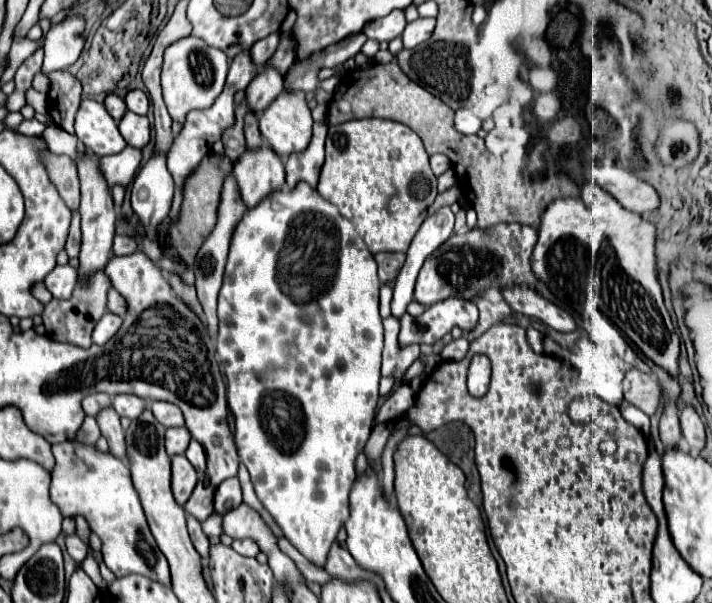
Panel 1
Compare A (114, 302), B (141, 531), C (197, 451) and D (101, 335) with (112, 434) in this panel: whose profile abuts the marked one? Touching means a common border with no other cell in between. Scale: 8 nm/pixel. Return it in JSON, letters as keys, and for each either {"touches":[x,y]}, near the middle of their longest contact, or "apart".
{"A":"apart","B":{"touches":[117,456]},"C":"apart","D":"apart"}

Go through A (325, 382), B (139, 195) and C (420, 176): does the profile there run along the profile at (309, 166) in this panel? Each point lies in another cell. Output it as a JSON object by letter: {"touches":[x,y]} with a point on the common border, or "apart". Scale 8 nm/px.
{"A":{"touches":[299,182]},"B":"apart","C":{"touches":[324,157]}}

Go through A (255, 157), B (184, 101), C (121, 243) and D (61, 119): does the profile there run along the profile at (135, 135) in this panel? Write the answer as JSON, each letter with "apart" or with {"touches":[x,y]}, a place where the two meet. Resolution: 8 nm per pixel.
{"A":"apart","B":"apart","C":"apart","D":"apart"}

